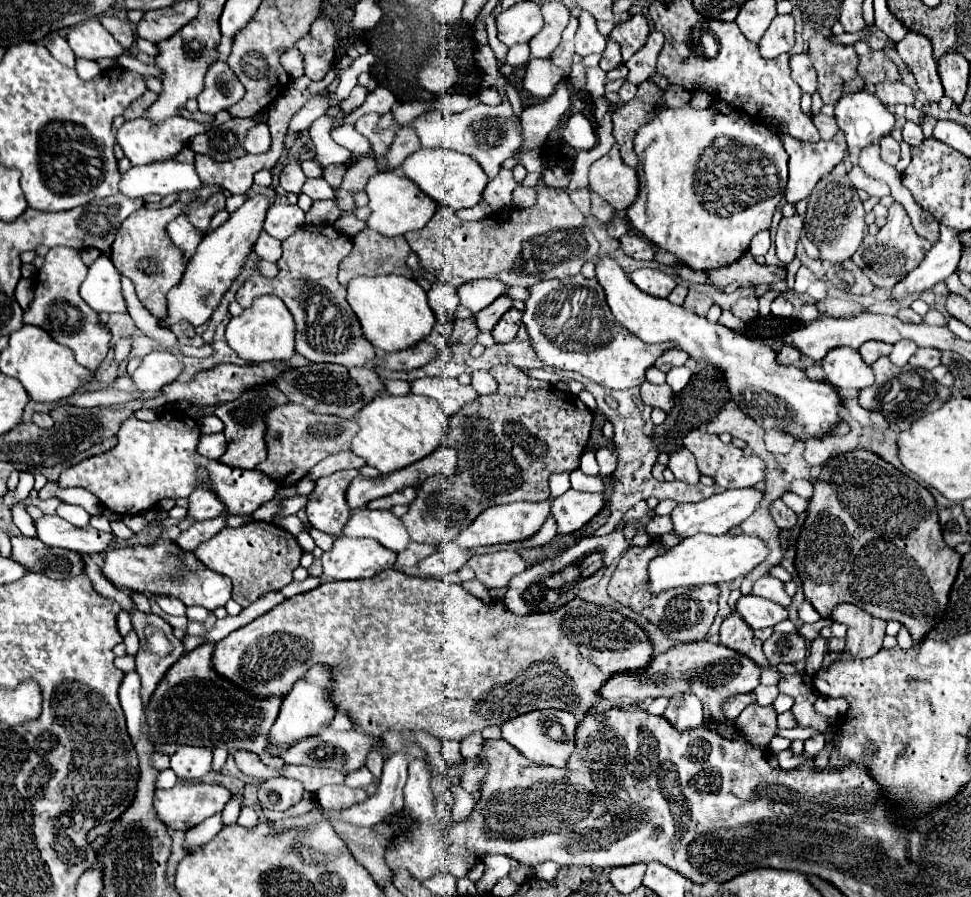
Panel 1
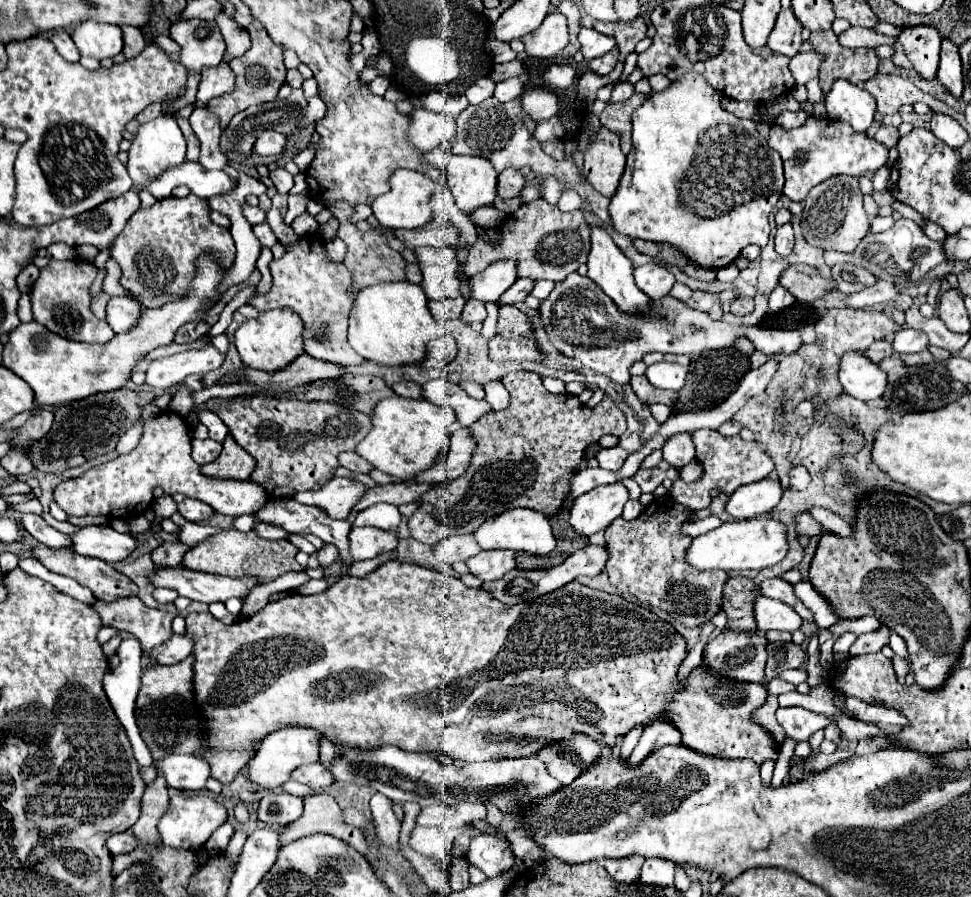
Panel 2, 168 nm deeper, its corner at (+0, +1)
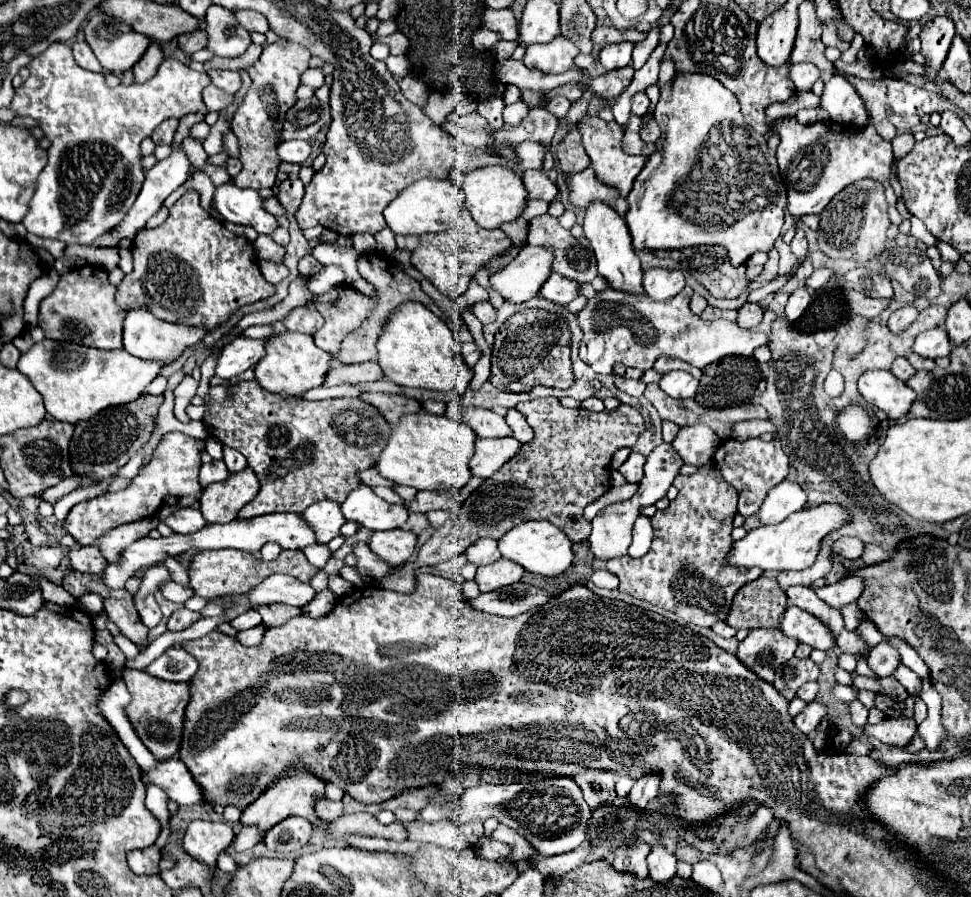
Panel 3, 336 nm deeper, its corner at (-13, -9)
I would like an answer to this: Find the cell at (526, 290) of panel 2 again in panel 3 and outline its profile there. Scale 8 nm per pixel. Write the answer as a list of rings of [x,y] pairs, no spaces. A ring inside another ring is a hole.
[[[552,274],[544,282],[540,296],[554,304],[568,304],[570,300],[574,300],[578,296],[578,284],[570,282],[568,278],[558,278],[558,274]]]

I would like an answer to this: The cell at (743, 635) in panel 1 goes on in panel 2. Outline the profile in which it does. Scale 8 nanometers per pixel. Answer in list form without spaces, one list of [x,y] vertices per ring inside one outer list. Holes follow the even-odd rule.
[[[733,576],[723,588],[721,608],[727,614],[727,628],[757,632],[757,622],[753,616],[753,600],[757,598],[759,586],[745,576]]]

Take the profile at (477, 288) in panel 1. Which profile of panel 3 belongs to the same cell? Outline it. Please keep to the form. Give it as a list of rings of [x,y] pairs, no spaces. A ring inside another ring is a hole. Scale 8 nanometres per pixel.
[[[524,246],[506,268],[490,276],[490,286],[506,302],[522,304],[540,292],[542,282],[550,276],[550,262],[548,250]]]

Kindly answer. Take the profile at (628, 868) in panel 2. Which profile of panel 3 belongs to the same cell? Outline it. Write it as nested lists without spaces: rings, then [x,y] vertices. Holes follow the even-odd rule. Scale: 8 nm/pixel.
[[[636,842],[632,846],[616,850],[610,862],[618,872],[626,872],[636,878],[646,878],[648,876],[648,864],[646,864],[648,854],[650,854],[650,846],[644,842]]]

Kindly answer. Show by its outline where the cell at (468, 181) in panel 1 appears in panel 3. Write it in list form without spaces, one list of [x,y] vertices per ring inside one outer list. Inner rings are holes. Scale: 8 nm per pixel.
[[[482,166],[472,170],[464,182],[464,194],[466,194],[466,206],[474,222],[490,230],[498,228],[504,222],[516,220],[526,206],[526,190],[522,178],[520,174],[516,174],[506,166]]]

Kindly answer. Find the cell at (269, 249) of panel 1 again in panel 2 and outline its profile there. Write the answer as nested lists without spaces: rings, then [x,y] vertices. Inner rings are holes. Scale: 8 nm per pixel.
[[[267,222],[253,226],[253,232],[255,232],[255,236],[259,238],[259,242],[261,242],[263,246],[267,246],[267,248],[271,248],[271,246],[277,242],[277,238],[275,238],[275,234],[273,234],[273,230],[269,228]]]

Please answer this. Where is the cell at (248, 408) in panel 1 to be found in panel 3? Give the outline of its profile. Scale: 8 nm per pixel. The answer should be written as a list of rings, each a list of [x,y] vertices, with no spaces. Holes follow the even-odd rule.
[[[244,468],[238,474],[230,474],[228,480],[214,482],[204,488],[200,496],[200,508],[204,518],[214,522],[232,522],[234,514],[248,504],[260,490],[260,480],[252,468]]]

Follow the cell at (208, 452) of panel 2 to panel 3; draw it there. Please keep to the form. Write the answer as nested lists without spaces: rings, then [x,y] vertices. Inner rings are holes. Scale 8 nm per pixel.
[[[212,460],[210,464],[202,464],[200,468],[200,484],[202,488],[206,488],[212,482],[220,482],[228,478],[228,468],[224,464],[224,460]]]

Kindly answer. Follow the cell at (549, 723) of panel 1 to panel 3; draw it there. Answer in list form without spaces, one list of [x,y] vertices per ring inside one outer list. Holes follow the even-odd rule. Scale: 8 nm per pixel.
[[[586,770],[582,774],[574,776],[574,782],[582,788],[584,800],[594,808],[600,806],[602,802],[612,802],[616,798],[616,784],[618,774],[612,770]]]

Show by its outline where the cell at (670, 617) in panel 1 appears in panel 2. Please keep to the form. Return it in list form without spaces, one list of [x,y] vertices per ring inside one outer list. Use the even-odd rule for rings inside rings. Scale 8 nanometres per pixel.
[[[667,494],[655,498],[637,520],[627,522],[617,518],[605,530],[605,548],[609,552],[605,572],[609,574],[609,582],[619,592],[629,592],[639,602],[665,610],[689,628],[709,622],[719,612],[721,592],[729,578],[729,572],[701,572],[685,560],[691,536],[685,536],[681,526],[693,516],[691,508],[677,504]]]

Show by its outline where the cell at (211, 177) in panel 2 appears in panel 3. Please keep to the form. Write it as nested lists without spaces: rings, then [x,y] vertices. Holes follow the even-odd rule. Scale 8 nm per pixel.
[[[234,182],[216,186],[214,190],[214,208],[234,224],[252,226],[258,234],[272,234],[276,218],[262,208],[262,198],[256,190],[242,190]]]

